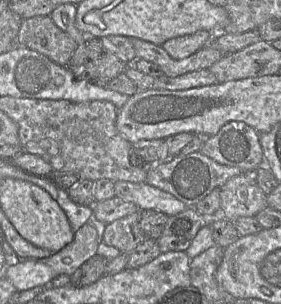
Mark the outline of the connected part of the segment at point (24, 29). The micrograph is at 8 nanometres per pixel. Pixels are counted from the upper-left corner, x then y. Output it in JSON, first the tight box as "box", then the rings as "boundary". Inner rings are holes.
{"box":[17,16,77,66],"boundary":[[[34,16],[21,20],[17,46],[27,47],[45,55],[60,66],[67,66],[77,44],[72,37],[53,23],[50,16]]]}

